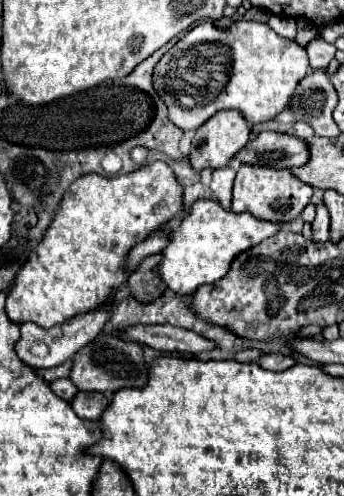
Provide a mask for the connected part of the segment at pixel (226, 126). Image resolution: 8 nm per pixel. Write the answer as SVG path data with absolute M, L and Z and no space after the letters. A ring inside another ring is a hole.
M222 110L196 130L192 138L192 148L188 154L190 166L194 168L194 172L202 172L206 168L210 170L224 168L236 156L236 152L248 144L248 140L250 140L250 126L244 120L244 116L236 110Z

